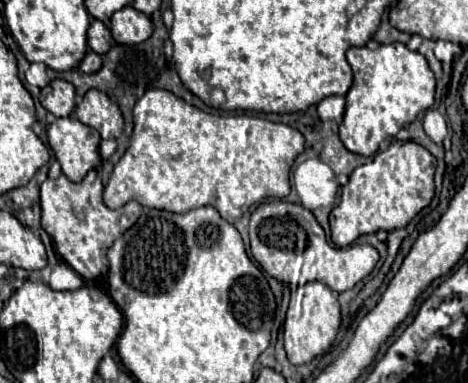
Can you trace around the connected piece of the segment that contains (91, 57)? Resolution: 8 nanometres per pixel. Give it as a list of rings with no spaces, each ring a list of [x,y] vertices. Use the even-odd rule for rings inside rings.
[[[88,52],[88,54],[84,56],[84,60],[80,62],[80,70],[86,72],[86,74],[100,70],[100,66],[102,66],[102,58],[100,58],[96,52]]]

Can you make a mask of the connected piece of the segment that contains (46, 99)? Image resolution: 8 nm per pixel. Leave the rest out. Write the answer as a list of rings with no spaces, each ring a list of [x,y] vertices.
[[[52,80],[40,92],[40,104],[54,116],[70,116],[74,112],[74,86],[66,80]]]

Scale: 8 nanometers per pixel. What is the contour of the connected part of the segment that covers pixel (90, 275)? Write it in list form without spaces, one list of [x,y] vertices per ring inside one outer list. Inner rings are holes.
[[[90,170],[82,182],[70,182],[64,174],[56,180],[40,184],[40,208],[42,228],[52,236],[56,252],[84,278],[94,280],[108,266],[106,252],[116,238],[120,238],[140,216],[140,204],[130,200],[118,210],[110,210],[102,202],[102,180]]]

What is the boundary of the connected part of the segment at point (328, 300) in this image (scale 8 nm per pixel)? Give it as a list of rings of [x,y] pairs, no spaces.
[[[308,282],[299,287],[294,298],[290,300],[290,308],[284,320],[284,348],[286,348],[288,360],[300,366],[324,354],[334,342],[338,334],[338,326],[340,326],[340,304],[334,292],[322,282]]]

